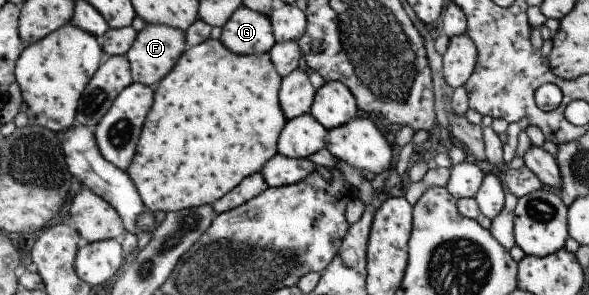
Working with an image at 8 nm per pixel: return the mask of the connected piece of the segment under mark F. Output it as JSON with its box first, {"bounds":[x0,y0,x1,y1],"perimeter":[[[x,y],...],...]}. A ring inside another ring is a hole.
{"bounds":[124,24,185,88],"perimeter":[[[146,24],[141,31],[136,33],[129,49],[124,54],[129,64],[131,79],[134,83],[142,83],[153,88],[163,76],[168,74],[185,49],[185,36],[180,29],[159,24]]]}

